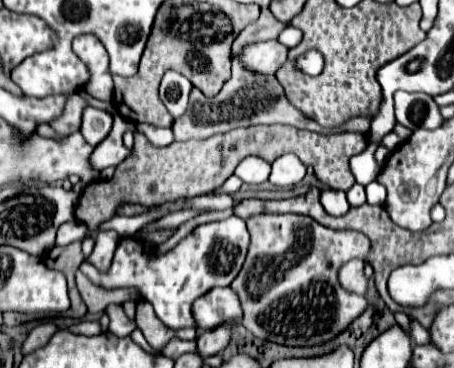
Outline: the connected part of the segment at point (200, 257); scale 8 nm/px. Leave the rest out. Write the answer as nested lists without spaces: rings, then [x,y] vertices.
[[[236,215],[198,225],[190,235],[186,235],[176,247],[166,251],[164,255],[158,255],[150,243],[142,243],[138,237],[122,237],[112,267],[105,272],[98,271],[93,265],[84,260],[79,269],[94,285],[100,285],[104,289],[130,289],[136,287],[138,295],[152,303],[158,319],[170,327],[170,329],[182,329],[182,327],[194,327],[192,317],[192,301],[206,291],[210,291],[216,285],[230,285],[232,279],[242,269],[242,263],[246,259],[250,235],[246,229],[246,223],[238,219]]]

